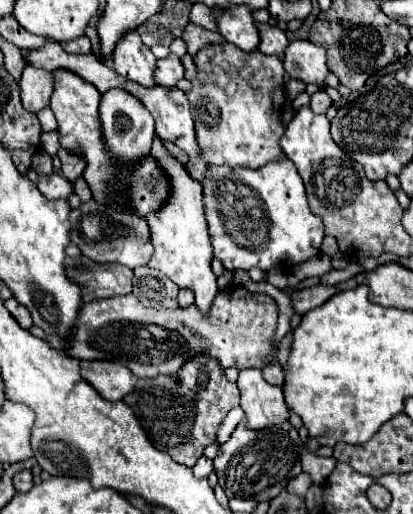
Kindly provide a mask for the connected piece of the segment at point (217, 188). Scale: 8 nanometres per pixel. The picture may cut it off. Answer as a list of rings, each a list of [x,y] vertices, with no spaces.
[[[290,159],[272,161],[260,169],[208,167],[204,209],[214,257],[230,271],[252,267],[268,271],[278,265],[304,263],[320,253],[324,239],[322,219],[310,211],[302,177]]]

